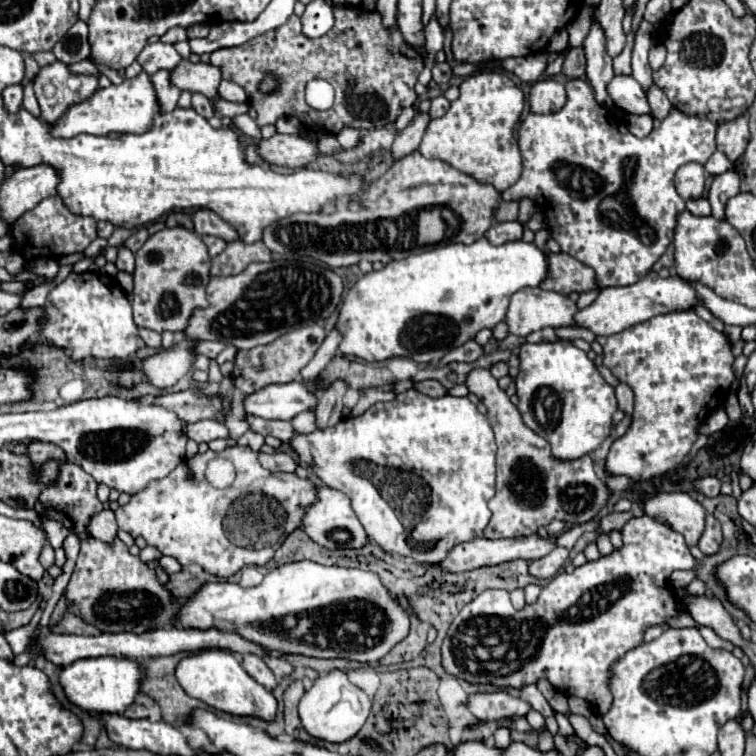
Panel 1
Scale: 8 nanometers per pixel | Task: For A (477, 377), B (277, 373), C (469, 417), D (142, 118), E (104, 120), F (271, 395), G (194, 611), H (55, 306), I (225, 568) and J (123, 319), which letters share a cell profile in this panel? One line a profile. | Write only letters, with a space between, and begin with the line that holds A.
A
B
C
D E
F
G
H J
I

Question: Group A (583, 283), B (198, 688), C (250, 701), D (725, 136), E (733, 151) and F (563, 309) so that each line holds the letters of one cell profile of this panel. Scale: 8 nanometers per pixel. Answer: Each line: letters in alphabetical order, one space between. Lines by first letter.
A
B C
D E
F

